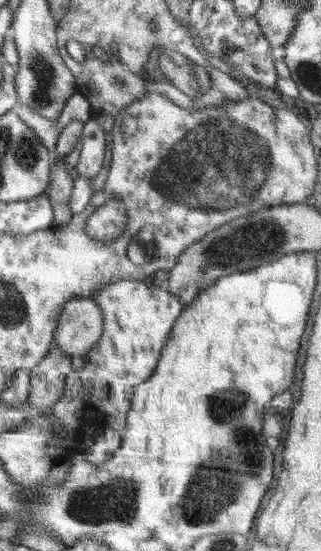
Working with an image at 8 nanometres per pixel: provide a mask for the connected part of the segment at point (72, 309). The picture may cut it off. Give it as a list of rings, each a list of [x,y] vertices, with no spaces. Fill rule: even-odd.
[[[78,297],[64,303],[60,321],[52,335],[51,347],[59,346],[62,352],[71,356],[83,356],[88,349],[95,347],[103,331],[103,318],[100,307],[91,297]]]

